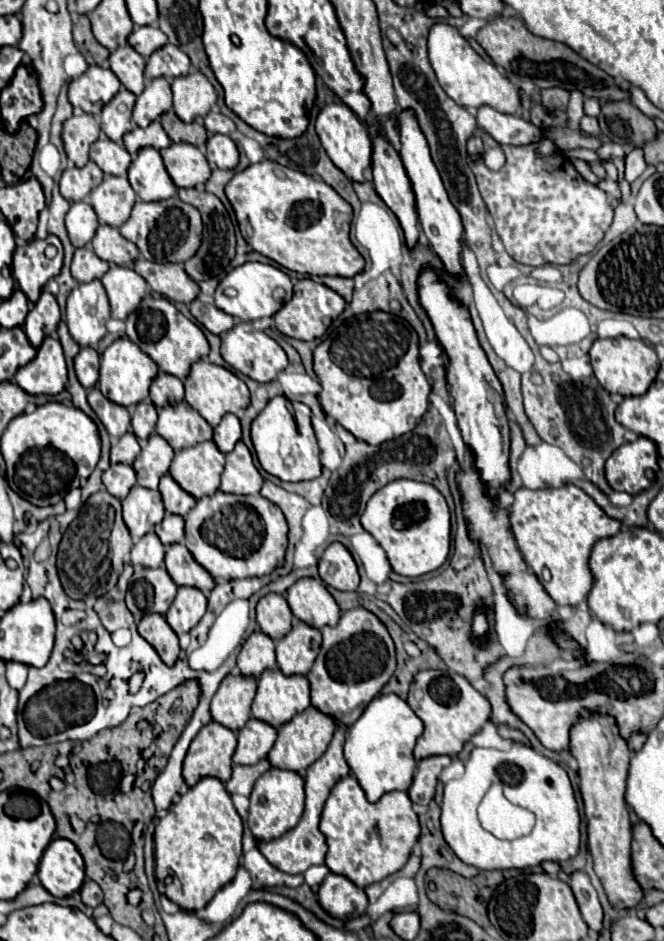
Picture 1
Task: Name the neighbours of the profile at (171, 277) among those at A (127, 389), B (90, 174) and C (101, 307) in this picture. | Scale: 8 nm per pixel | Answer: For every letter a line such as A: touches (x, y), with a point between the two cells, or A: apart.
A: apart
B: apart
C: apart

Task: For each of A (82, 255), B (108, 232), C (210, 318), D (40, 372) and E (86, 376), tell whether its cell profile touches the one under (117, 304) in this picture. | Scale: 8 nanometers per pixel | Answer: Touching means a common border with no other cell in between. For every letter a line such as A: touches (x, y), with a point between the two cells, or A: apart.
A: touches (105, 272)
B: touches (120, 264)
C: apart
D: apart
E: apart

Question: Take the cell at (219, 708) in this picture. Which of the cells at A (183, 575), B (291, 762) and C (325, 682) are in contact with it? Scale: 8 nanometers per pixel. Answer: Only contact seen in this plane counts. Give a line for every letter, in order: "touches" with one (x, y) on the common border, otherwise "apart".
A: apart
B: apart
C: apart

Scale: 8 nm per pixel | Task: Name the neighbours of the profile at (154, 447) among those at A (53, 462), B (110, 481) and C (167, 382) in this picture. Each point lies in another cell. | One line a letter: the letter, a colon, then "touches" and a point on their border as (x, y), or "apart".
A: apart
B: touches (135, 474)
C: apart

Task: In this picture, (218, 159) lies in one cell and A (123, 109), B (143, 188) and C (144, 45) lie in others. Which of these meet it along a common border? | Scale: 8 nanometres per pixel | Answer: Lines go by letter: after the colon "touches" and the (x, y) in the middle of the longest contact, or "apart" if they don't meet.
A: apart
B: apart
C: apart

